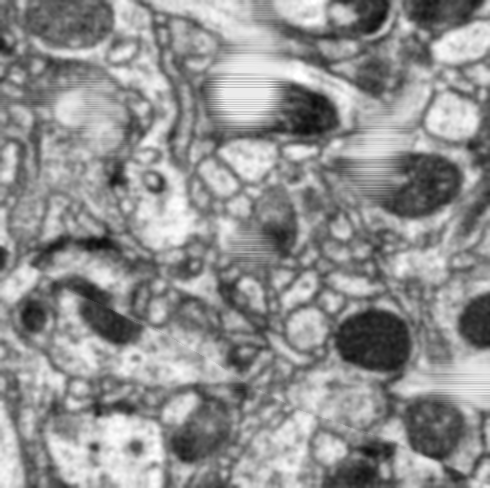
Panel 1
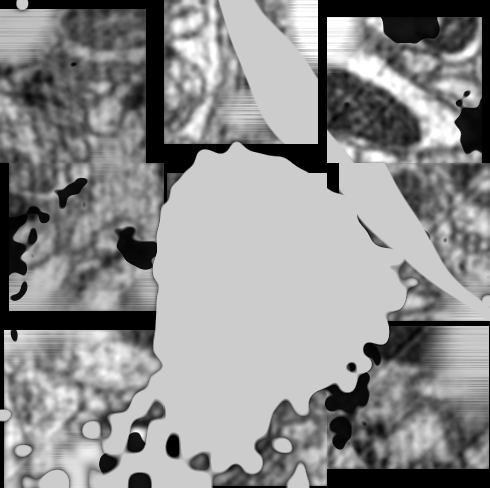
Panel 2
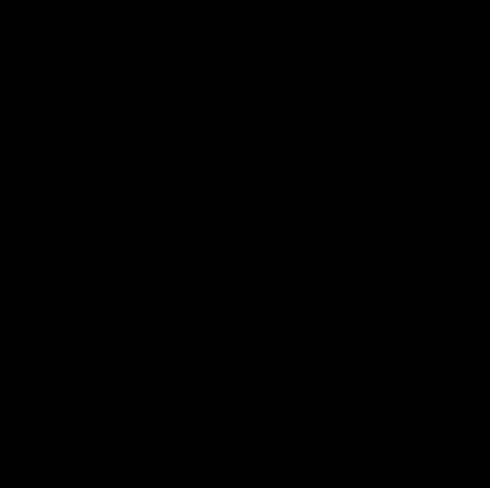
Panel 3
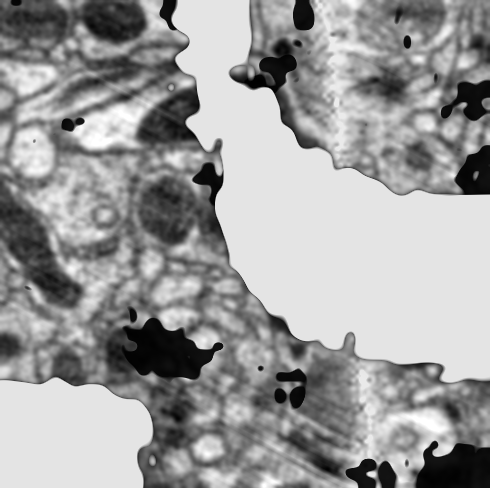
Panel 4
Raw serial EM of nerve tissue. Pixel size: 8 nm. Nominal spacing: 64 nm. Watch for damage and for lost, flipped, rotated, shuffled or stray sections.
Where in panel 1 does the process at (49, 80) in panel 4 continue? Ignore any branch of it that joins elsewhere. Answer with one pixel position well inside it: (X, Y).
(467, 43)

